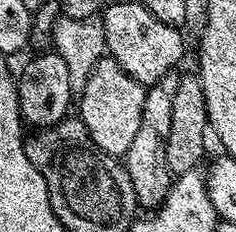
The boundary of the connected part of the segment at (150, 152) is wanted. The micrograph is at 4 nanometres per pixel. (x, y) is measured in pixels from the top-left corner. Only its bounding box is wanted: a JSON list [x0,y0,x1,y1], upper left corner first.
[125,72,180,212]

